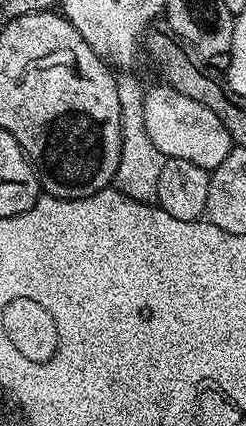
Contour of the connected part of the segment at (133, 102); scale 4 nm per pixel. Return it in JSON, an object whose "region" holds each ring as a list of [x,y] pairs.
{"region":[[[125,70],[116,75],[117,96],[121,105],[121,158],[118,160],[118,170],[115,173],[116,189],[138,202],[154,201],[157,190],[157,179],[161,174],[161,168],[165,161],[163,154],[158,152],[149,134],[145,130],[144,100],[145,88],[143,83],[133,74]]]}

